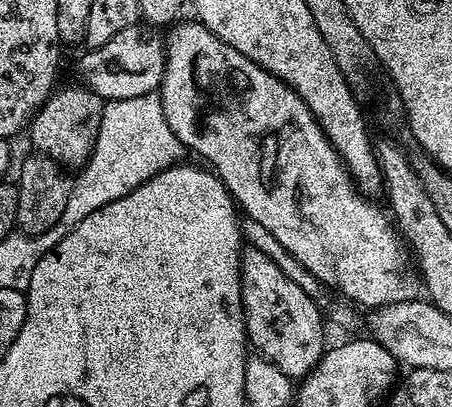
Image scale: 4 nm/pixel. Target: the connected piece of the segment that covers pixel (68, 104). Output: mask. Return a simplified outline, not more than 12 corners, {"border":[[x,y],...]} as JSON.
{"border":[[51,92],[28,124],[30,144],[67,170],[96,146],[102,97]]}

